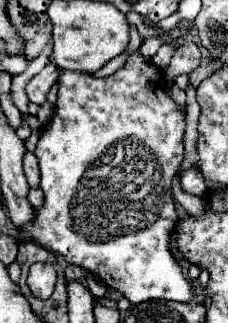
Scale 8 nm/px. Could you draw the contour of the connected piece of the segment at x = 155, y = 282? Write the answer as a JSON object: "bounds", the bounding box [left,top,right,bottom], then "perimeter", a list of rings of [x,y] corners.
{"bounds":[20,53,196,305],"perimeter":[[[134,53],[128,57],[126,65],[122,69],[118,69],[114,75],[106,77],[106,79],[96,79],[88,73],[74,73],[74,71],[60,71],[58,75],[58,101],[56,101],[56,109],[50,117],[50,121],[42,127],[38,145],[36,145],[36,157],[40,161],[40,189],[44,191],[44,207],[34,209],[34,221],[26,223],[24,227],[20,227],[20,237],[22,241],[32,241],[38,245],[44,245],[48,251],[54,251],[58,255],[62,255],[68,263],[78,265],[94,275],[98,275],[104,285],[108,289],[120,291],[132,305],[138,305],[142,301],[152,301],[152,299],[168,299],[168,301],[192,301],[196,297],[194,287],[190,283],[190,279],[184,275],[184,271],[180,269],[178,261],[172,257],[170,253],[170,243],[172,243],[172,231],[174,231],[174,223],[178,221],[178,213],[174,209],[174,201],[172,201],[172,177],[176,173],[176,169],[180,167],[182,159],[184,159],[184,145],[182,145],[182,137],[184,137],[184,129],[186,129],[186,121],[184,121],[184,113],[176,107],[176,103],[164,95],[164,77],[158,71],[158,67],[150,61],[144,61],[140,57],[140,53]]]}

